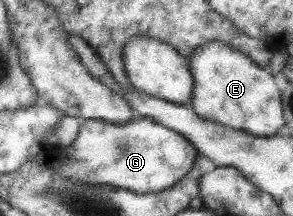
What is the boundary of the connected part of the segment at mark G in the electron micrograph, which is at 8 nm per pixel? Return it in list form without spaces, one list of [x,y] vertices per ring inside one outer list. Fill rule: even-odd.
[[[148,117],[132,118],[121,125],[100,119],[86,119],[79,126],[74,142],[65,150],[65,158],[57,162],[59,175],[64,178],[75,183],[108,185],[140,194],[157,193],[174,186],[192,170],[198,157],[197,150],[179,132]]]

